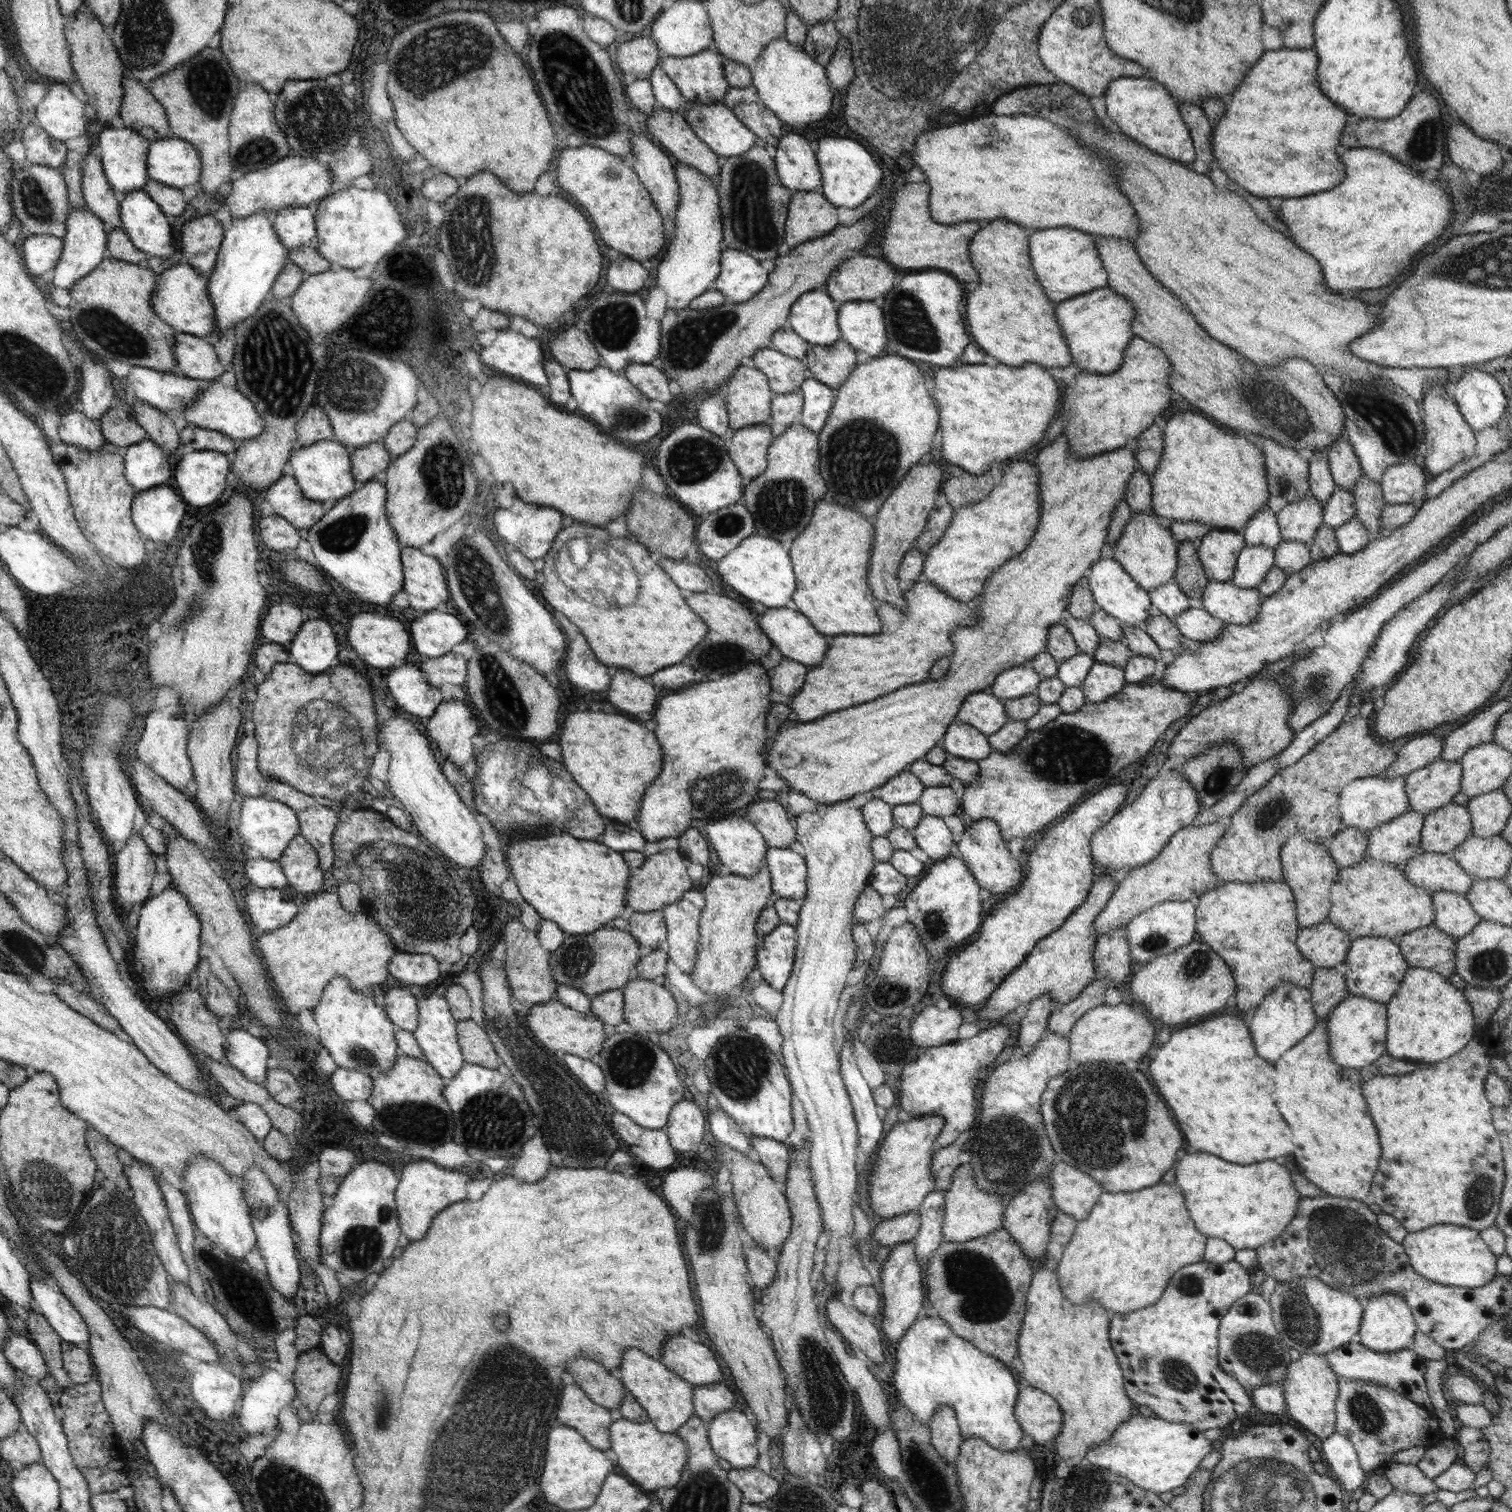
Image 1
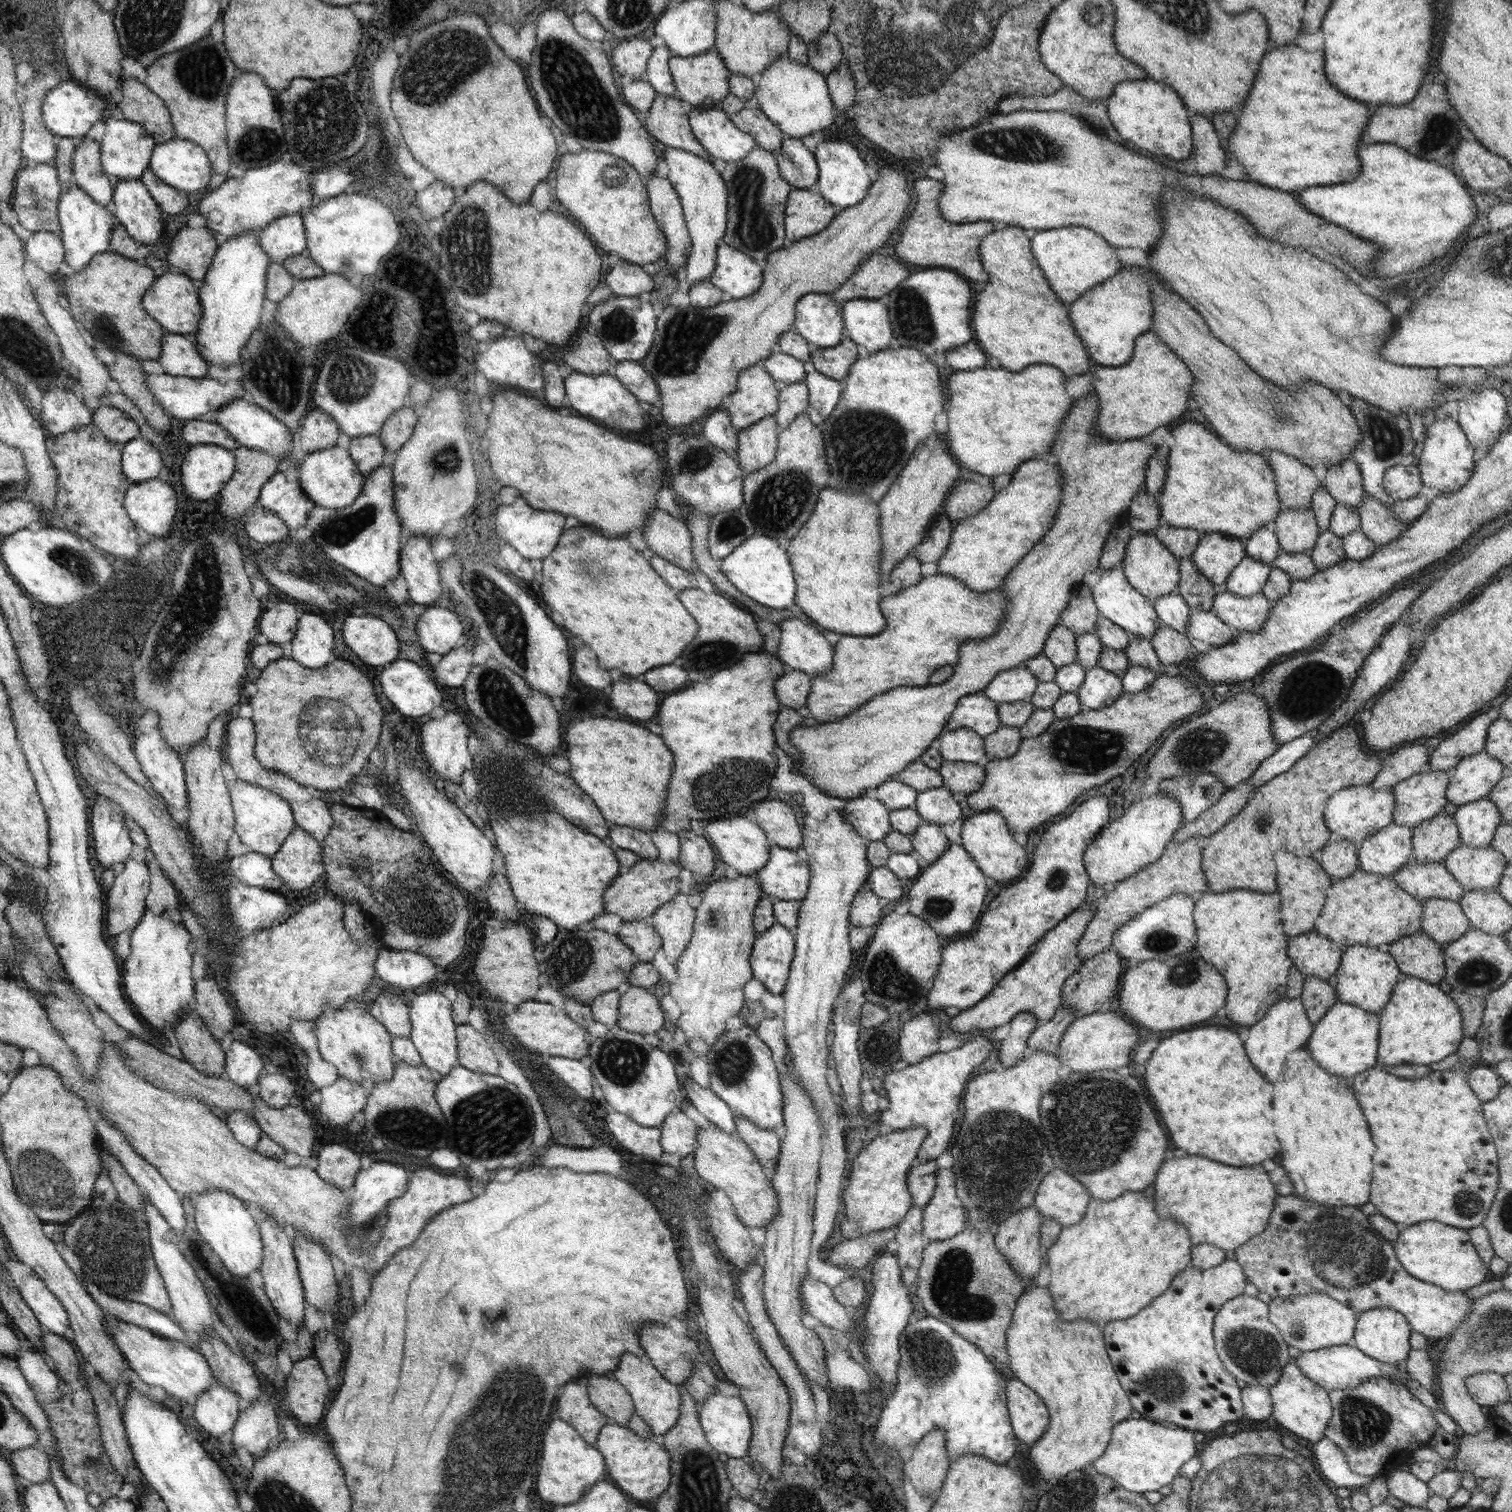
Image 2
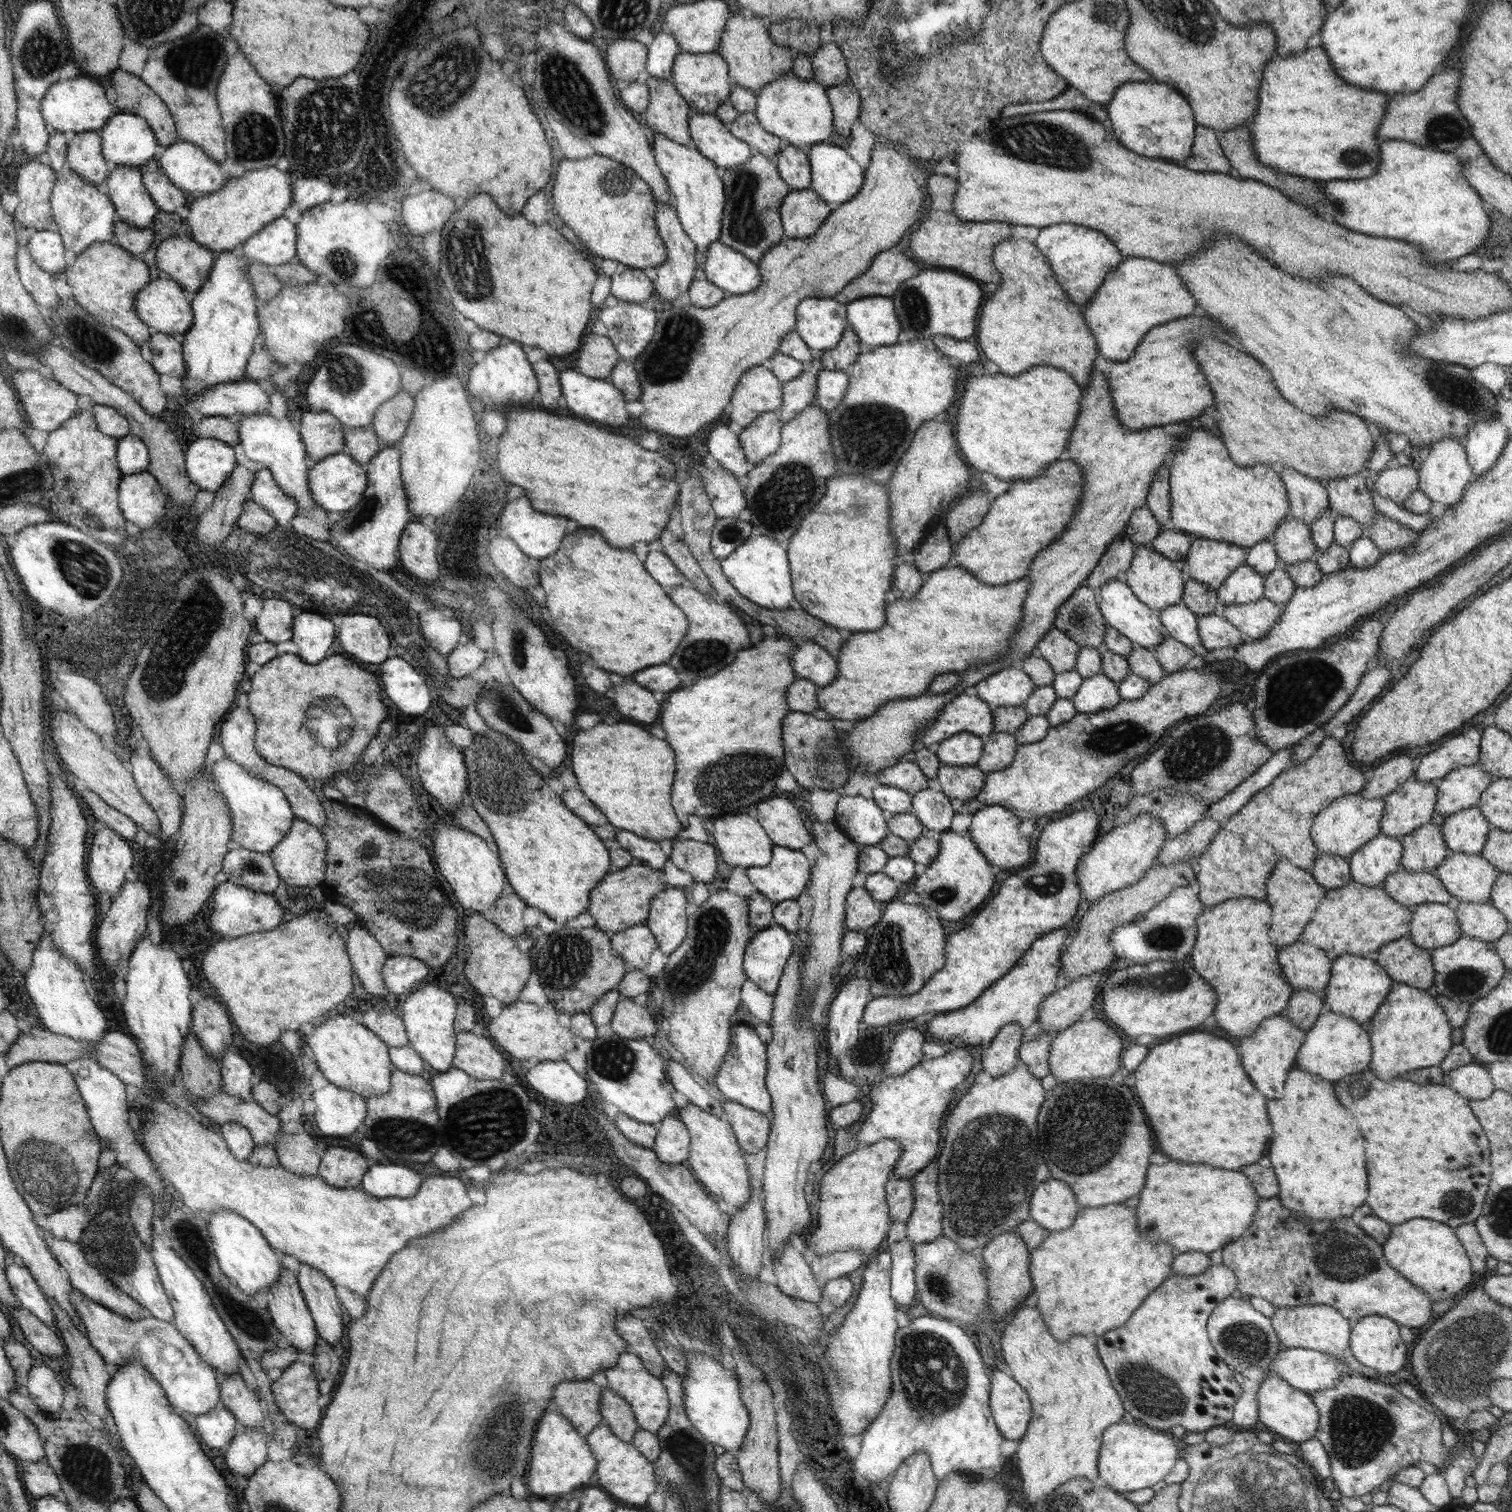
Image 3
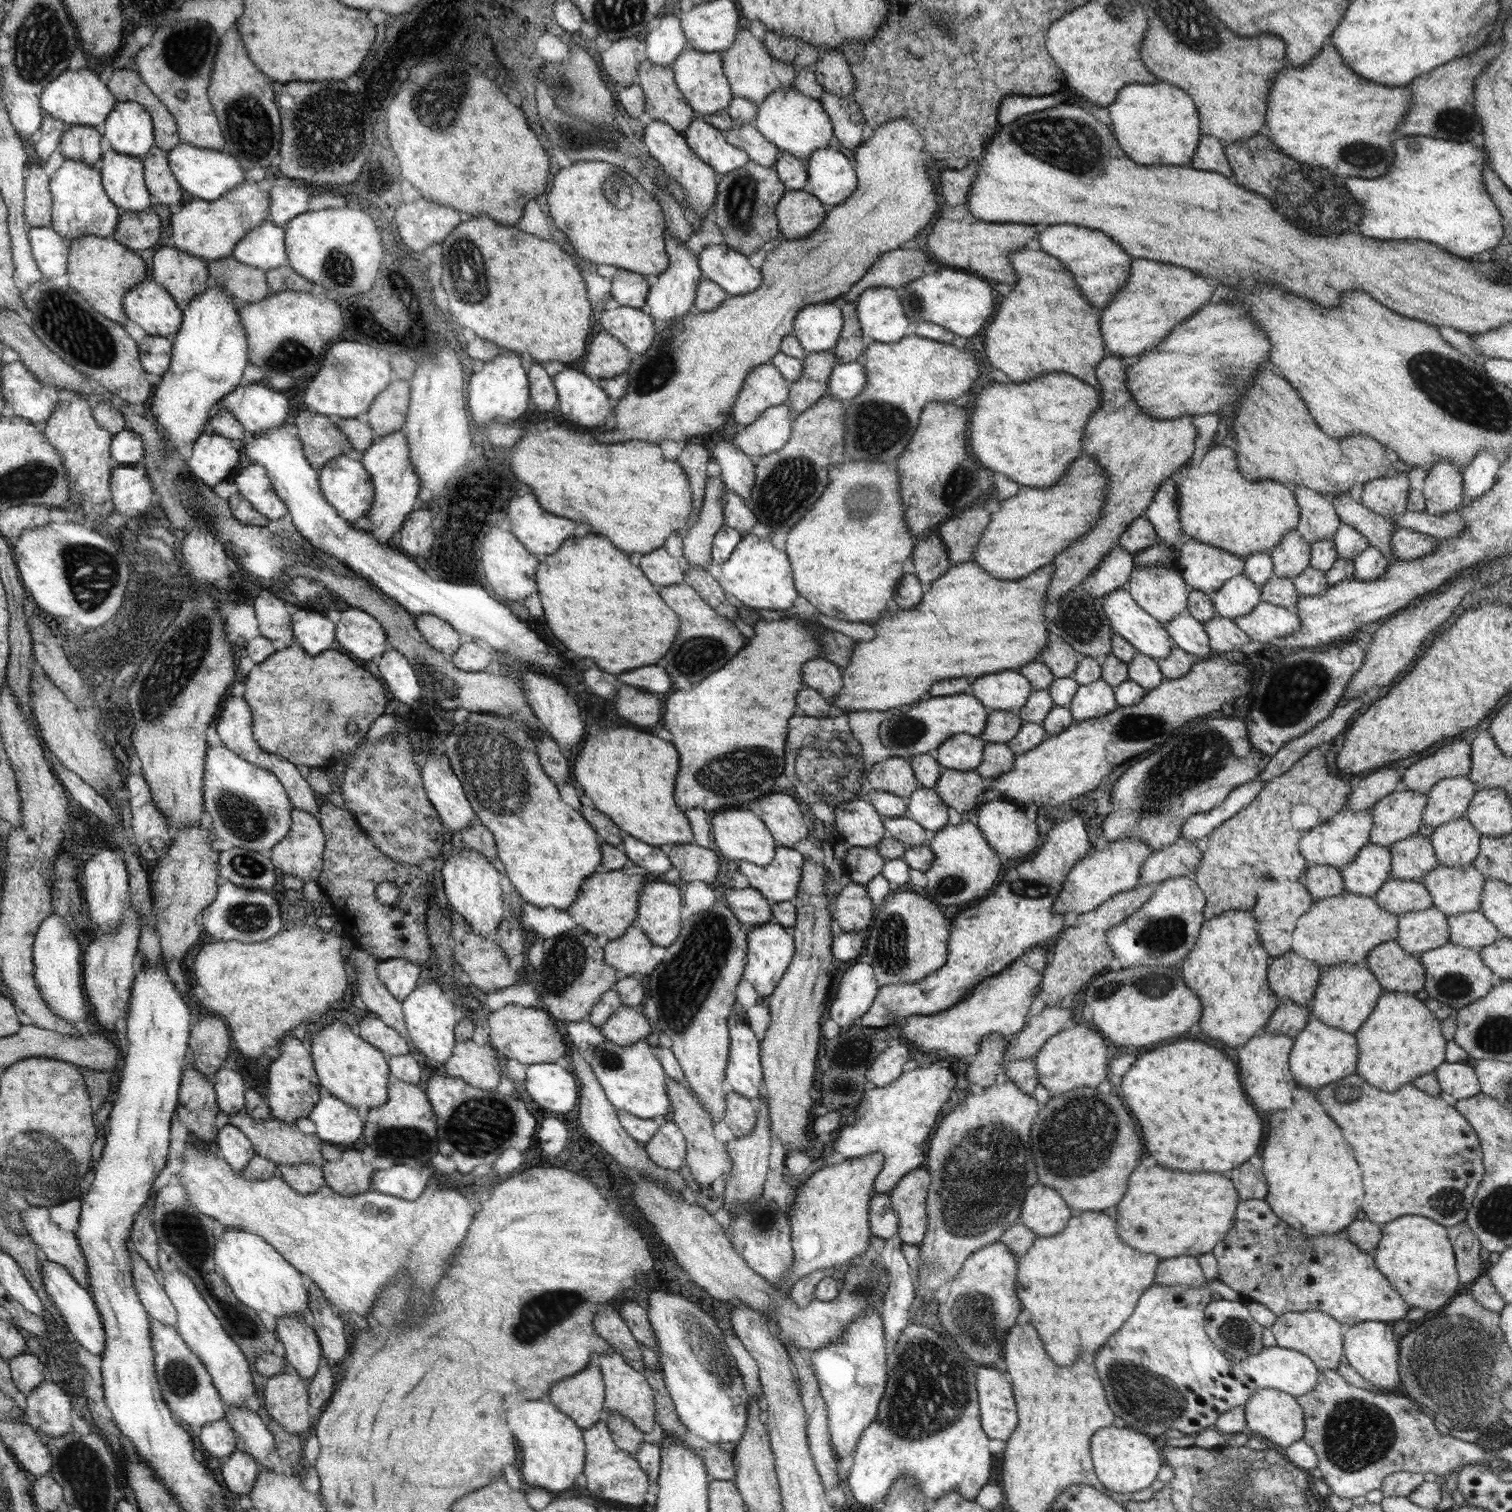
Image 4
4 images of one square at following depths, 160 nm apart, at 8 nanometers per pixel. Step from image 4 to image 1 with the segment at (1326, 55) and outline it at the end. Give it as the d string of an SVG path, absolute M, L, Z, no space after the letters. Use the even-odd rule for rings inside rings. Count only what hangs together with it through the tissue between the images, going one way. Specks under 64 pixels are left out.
M1313 48L1264 52L1258 64L1242 80L1240 92L1236 90L1232 94L1226 114L1214 130L1212 148L1220 168L1252 196L1298 198L1304 194L1332 190L1344 180L1344 164L1340 162L1336 148L1348 114L1340 106L1332 104L1332 100L1324 98L1316 82L1316 66L1318 58Z

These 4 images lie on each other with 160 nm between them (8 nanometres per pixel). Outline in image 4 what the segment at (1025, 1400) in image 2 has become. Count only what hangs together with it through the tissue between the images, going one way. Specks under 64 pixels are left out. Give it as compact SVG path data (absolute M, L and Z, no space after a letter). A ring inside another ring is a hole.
M968 1362L972 1366L972 1372L976 1375L976 1388L978 1403L980 1406L980 1421L982 1431L990 1440L1008 1441L1012 1432L1018 1425L1018 1411L1016 1411L1016 1401L1014 1401L1014 1390L1010 1381L1008 1382L1004 1373L1000 1372L996 1366L978 1366L976 1362Z

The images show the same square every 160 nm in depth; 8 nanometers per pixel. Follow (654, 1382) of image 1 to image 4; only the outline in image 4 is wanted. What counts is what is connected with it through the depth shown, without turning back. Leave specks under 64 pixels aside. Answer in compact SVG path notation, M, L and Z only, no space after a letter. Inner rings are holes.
M614 1350L600 1353L598 1360L600 1360L599 1369L603 1371L603 1381L606 1383L604 1414L618 1413L624 1415L624 1418L630 1419L640 1431L651 1433L654 1424L658 1423L658 1415L654 1389L646 1375L632 1367L622 1354Z

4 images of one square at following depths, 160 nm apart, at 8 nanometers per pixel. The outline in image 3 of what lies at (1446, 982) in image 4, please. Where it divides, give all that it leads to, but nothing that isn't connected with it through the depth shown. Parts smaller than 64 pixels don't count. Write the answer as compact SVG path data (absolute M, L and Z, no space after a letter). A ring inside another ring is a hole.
M1466 936L1450 946L1432 949L1430 955L1436 971L1434 988L1438 991L1438 995L1451 998L1454 1002L1472 1004L1475 1000L1486 997L1501 982L1507 970L1504 961L1496 955L1494 944Z

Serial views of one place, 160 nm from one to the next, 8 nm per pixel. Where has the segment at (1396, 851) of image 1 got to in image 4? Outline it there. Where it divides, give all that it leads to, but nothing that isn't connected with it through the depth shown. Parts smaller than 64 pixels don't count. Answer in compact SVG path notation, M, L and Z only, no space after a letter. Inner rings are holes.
M1369 842L1352 862L1339 871L1348 893L1372 897L1391 878L1389 847Z

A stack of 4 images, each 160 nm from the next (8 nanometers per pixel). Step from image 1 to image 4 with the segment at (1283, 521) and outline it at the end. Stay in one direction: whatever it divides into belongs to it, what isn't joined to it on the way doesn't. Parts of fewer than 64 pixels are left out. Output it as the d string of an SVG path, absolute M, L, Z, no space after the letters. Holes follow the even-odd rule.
M1294 529L1284 535L1269 555L1275 576L1291 579L1310 566L1311 545Z

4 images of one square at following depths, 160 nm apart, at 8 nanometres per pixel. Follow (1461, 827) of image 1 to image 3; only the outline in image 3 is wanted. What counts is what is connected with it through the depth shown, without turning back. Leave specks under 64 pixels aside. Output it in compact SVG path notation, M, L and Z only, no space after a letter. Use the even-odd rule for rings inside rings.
M1433 823L1420 826L1401 838L1402 870L1408 872L1434 872L1434 869L1449 856L1441 825Z

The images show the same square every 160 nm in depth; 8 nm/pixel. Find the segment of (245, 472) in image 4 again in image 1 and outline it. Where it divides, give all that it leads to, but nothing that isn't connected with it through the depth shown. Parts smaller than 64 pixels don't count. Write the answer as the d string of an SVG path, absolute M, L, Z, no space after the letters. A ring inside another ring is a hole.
M292 476L281 477L264 491L263 497L270 503L276 515L290 522L294 528L309 529L323 520L323 503L305 496L298 480Z

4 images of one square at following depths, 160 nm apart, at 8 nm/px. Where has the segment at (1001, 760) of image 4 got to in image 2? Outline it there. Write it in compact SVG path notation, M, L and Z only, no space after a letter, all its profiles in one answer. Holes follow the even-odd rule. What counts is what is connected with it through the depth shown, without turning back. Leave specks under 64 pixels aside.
M1002 725L996 732L983 737L985 760L1000 760L1012 757L1019 749L1022 739L1018 728Z

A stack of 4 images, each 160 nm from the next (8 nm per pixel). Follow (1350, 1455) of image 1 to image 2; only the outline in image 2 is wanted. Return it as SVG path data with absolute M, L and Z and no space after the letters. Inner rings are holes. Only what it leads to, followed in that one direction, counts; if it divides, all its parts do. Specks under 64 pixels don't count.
M1328 1438L1312 1444L1314 1464L1320 1470L1321 1477L1333 1482L1337 1487L1357 1491L1370 1485L1377 1477L1362 1477L1352 1473L1346 1455Z

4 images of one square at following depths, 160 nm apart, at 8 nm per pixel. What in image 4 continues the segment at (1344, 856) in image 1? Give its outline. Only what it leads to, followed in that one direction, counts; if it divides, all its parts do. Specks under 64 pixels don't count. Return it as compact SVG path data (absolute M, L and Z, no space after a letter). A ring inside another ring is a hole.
M1310 866L1306 869L1306 880L1301 883L1314 901L1338 896L1346 891L1339 869L1333 866Z

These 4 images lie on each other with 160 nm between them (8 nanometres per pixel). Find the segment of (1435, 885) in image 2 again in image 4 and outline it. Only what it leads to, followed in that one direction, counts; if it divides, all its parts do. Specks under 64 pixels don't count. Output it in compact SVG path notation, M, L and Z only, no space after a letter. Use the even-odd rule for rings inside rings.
M1390 878L1374 897L1384 910L1396 915L1433 906L1430 893L1422 882L1404 879Z

